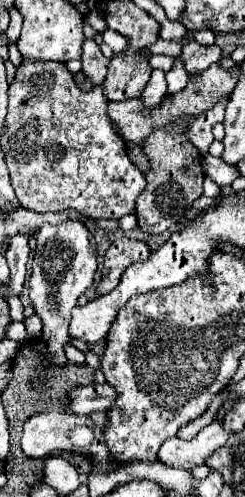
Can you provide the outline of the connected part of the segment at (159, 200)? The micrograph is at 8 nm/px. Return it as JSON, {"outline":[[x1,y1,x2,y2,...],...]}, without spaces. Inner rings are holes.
{"outline":[[154,131,142,145,146,157,150,157,150,169,144,173,148,185,136,199,138,227,150,235,158,235,176,225,190,205,202,195,202,157,198,149,188,141,186,133]]}

